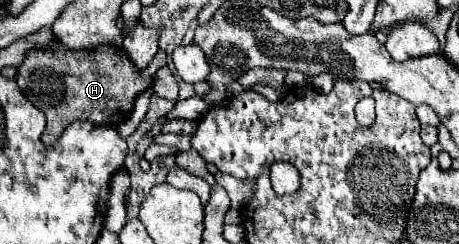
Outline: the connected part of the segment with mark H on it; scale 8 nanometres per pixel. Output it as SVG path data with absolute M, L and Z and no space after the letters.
M56 38L48 48L26 54L22 66L18 66L16 84L20 92L34 102L46 114L46 130L42 134L44 144L54 144L66 126L74 120L88 120L104 126L118 126L134 108L134 98L152 86L154 74L166 64L166 52L160 50L154 60L144 68L134 68L134 62L126 56L124 48L98 46L94 50L70 50Z

